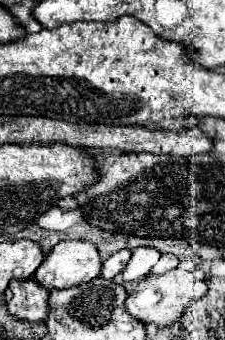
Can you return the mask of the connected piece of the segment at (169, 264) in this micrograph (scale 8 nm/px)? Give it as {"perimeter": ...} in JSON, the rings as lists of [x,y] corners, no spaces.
{"perimeter":[[[163,254],[163,256],[159,258],[159,262],[157,262],[157,266],[155,266],[151,272],[153,272],[153,274],[163,274],[163,272],[169,272],[171,268],[177,268],[177,264],[179,264],[179,260],[177,260],[175,256]]]}

